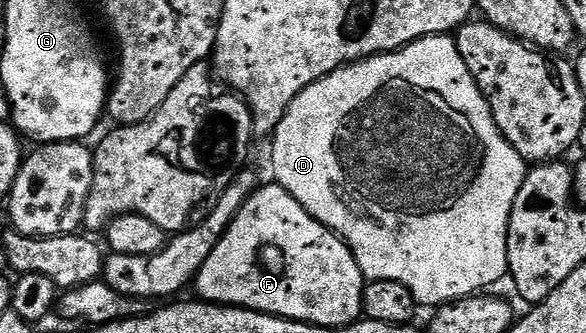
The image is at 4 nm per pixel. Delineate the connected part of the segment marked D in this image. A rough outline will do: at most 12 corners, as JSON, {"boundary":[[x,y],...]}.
{"boundary":[[456,37],[303,88],[276,185],[418,307],[509,273],[524,158]]}

